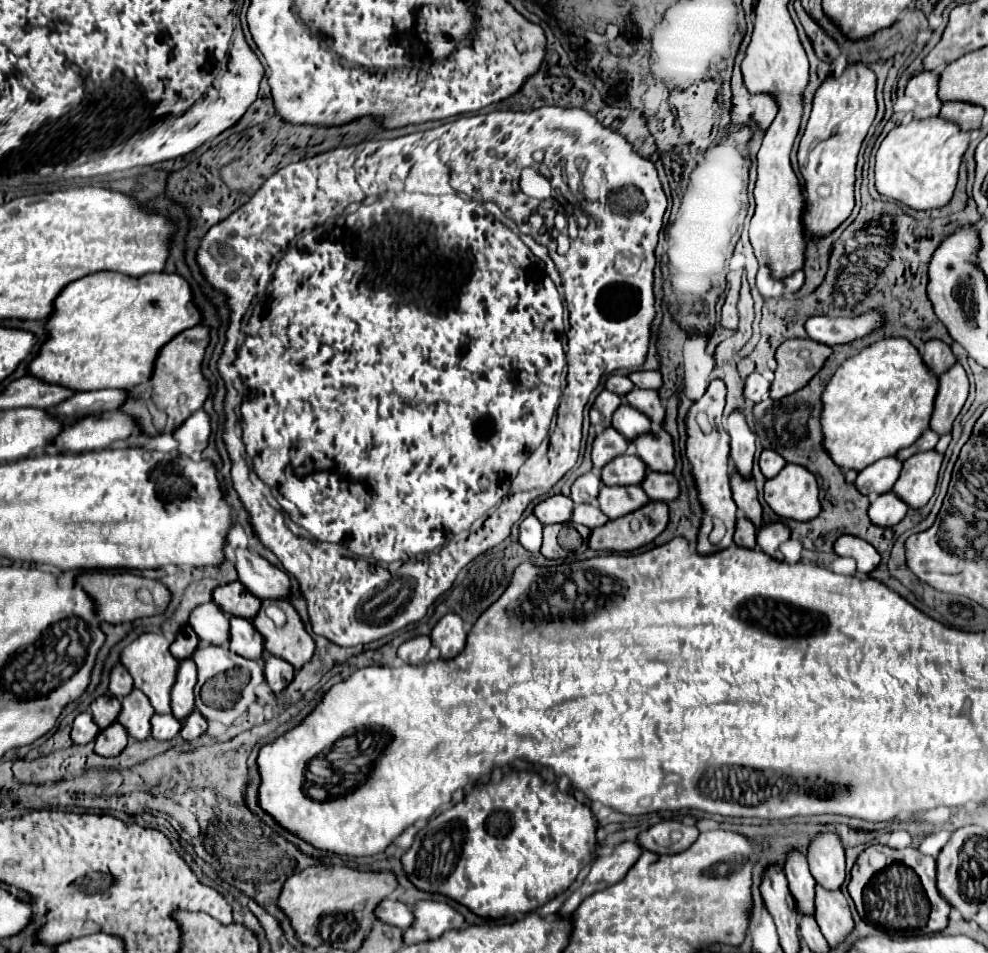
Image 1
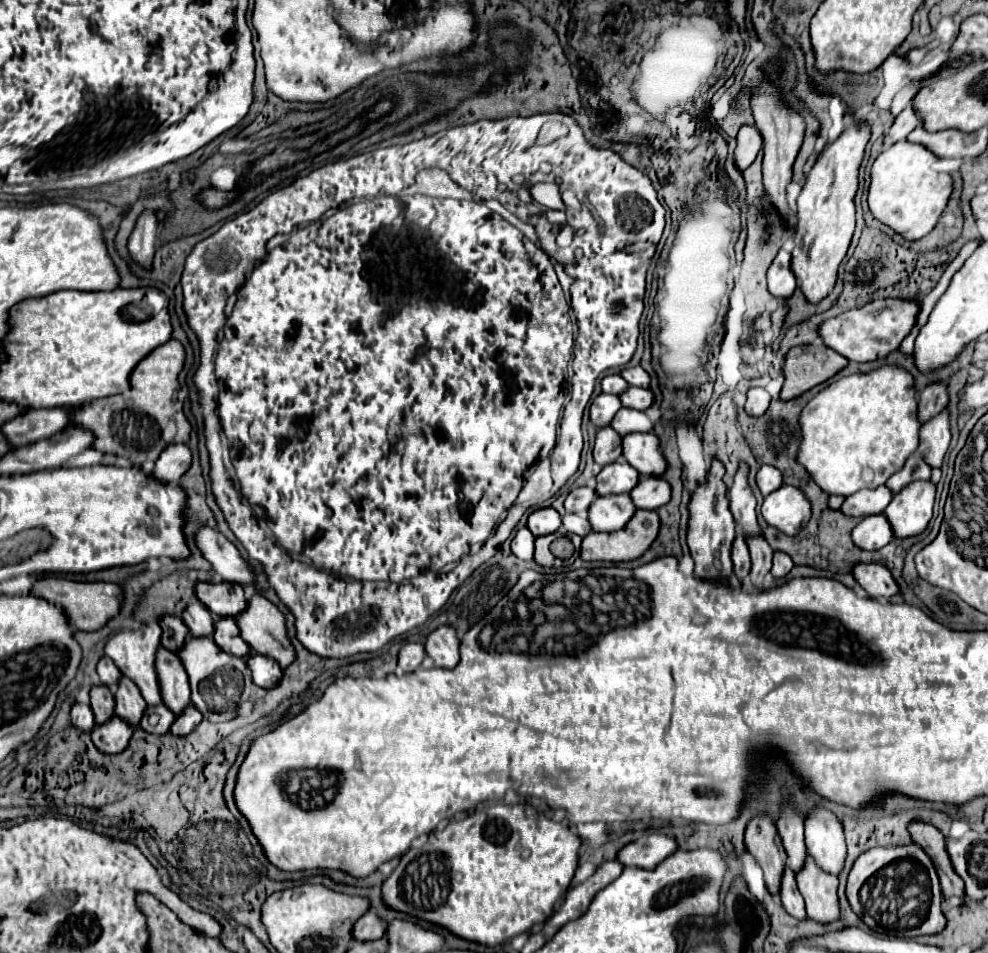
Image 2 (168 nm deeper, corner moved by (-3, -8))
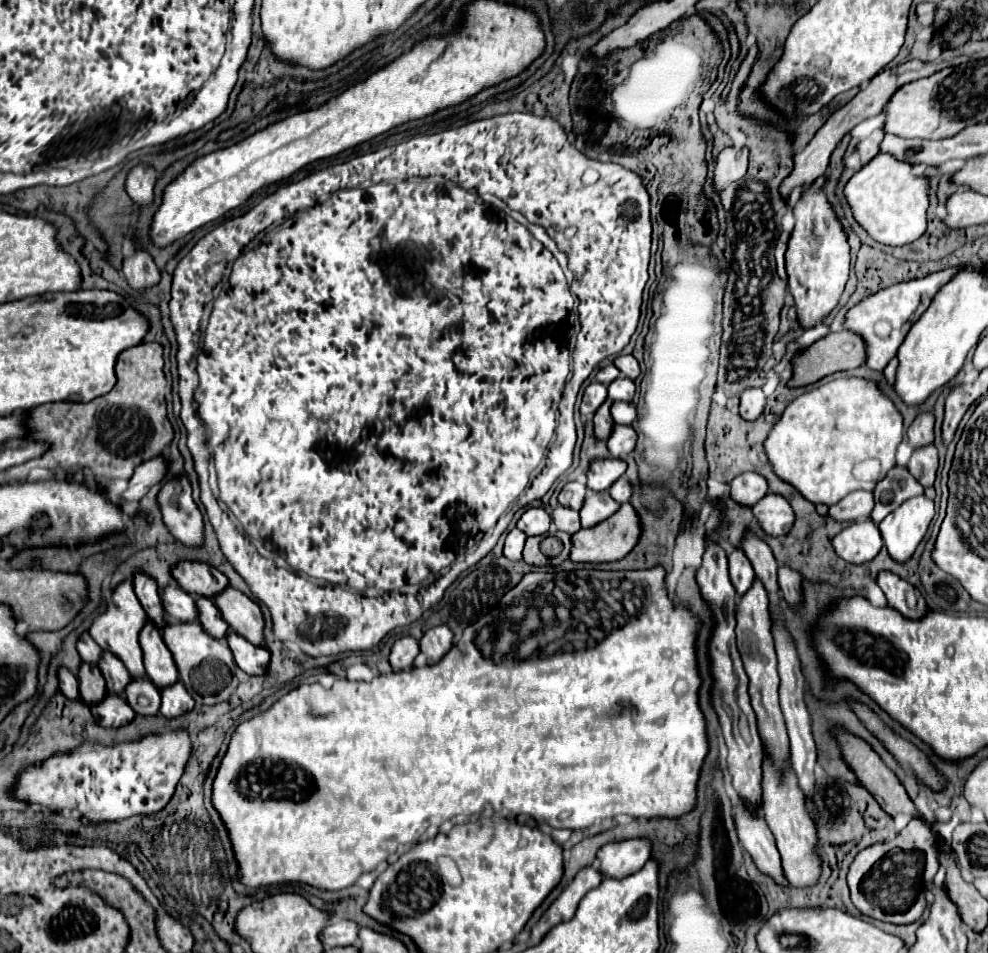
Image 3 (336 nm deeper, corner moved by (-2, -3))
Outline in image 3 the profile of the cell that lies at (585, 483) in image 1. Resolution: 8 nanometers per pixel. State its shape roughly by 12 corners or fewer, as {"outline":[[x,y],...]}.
{"outline":[[567,482],[559,494],[559,504],[579,510],[587,488]]}

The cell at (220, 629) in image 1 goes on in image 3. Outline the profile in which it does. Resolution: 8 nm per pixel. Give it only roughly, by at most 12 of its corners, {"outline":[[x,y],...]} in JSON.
{"outline":[[177,584],[163,592],[163,606],[169,618],[193,622],[197,602]]}

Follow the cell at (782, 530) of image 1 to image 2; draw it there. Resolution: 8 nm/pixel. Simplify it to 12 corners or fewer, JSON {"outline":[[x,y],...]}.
{"outline":[[774,555],[772,575],[782,579],[794,563],[788,555]]}

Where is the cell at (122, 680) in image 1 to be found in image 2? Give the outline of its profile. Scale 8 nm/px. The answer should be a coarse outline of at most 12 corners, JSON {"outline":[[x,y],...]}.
{"outline":[[102,655],[96,671],[100,683],[114,689],[122,673],[108,655]]}

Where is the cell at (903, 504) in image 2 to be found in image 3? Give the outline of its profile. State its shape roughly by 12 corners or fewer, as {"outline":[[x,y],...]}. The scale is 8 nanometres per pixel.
{"outline":[[919,494],[879,522],[891,558],[905,562],[933,520]]}

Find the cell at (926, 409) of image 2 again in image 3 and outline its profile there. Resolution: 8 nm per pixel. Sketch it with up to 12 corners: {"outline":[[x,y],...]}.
{"outline":[[921,412],[907,430],[911,448],[933,442],[933,412]]}

